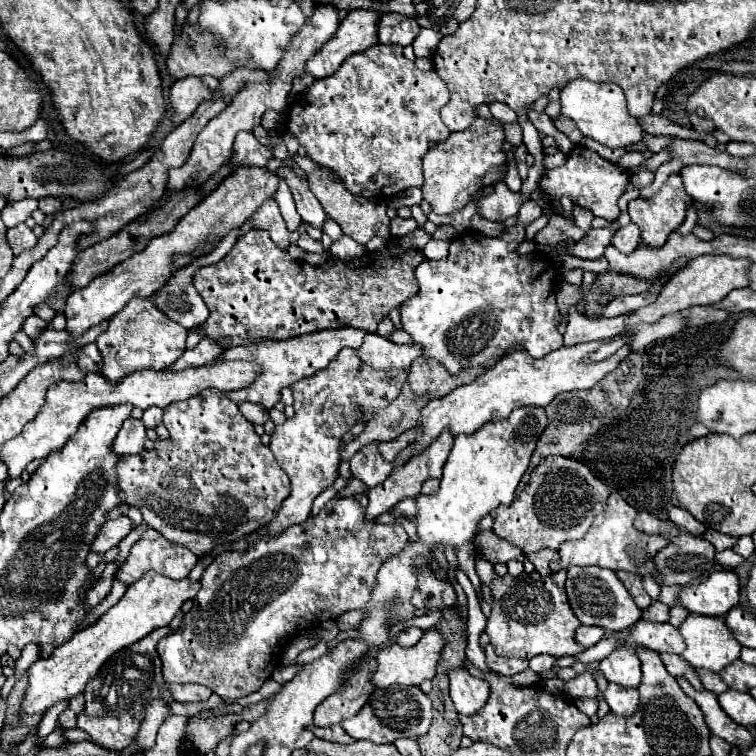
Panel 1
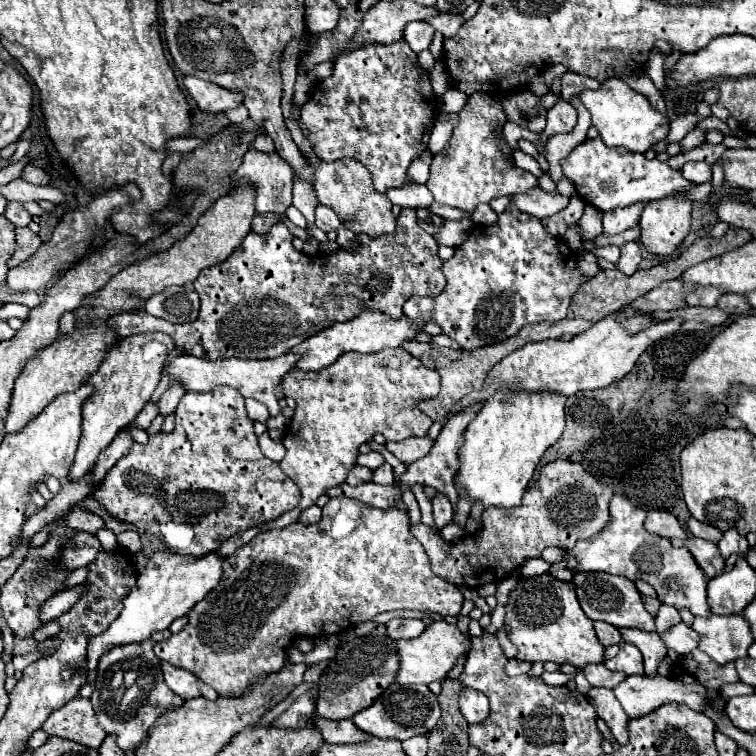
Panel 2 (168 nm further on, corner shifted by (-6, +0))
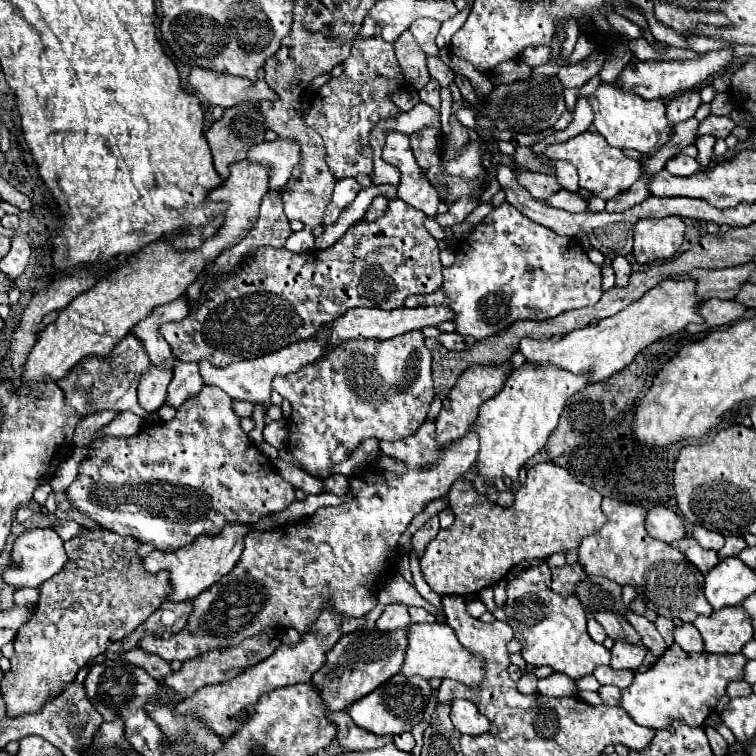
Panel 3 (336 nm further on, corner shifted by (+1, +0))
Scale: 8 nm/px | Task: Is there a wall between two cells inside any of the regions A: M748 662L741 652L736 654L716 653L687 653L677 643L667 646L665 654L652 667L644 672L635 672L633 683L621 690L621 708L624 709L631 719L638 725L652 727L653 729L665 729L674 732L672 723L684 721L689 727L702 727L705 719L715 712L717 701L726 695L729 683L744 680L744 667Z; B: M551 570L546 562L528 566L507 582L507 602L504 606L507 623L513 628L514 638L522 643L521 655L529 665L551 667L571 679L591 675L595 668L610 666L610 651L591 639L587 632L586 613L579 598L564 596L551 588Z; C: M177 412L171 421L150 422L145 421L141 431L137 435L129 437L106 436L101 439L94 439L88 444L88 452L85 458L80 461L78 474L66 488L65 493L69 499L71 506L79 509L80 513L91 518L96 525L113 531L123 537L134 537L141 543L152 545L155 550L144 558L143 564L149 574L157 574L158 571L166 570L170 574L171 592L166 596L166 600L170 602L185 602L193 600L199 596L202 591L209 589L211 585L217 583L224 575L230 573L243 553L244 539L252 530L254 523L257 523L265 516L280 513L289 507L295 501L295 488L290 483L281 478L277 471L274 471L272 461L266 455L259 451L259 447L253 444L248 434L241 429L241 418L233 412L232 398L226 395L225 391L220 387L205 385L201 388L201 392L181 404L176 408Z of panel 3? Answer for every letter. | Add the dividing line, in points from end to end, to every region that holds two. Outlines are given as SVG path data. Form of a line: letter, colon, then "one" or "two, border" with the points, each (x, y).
A: one
B: one
C: two, border (252, 526), (242, 522), (228, 523), (218, 533), (201, 534), (180, 549), (155, 550)

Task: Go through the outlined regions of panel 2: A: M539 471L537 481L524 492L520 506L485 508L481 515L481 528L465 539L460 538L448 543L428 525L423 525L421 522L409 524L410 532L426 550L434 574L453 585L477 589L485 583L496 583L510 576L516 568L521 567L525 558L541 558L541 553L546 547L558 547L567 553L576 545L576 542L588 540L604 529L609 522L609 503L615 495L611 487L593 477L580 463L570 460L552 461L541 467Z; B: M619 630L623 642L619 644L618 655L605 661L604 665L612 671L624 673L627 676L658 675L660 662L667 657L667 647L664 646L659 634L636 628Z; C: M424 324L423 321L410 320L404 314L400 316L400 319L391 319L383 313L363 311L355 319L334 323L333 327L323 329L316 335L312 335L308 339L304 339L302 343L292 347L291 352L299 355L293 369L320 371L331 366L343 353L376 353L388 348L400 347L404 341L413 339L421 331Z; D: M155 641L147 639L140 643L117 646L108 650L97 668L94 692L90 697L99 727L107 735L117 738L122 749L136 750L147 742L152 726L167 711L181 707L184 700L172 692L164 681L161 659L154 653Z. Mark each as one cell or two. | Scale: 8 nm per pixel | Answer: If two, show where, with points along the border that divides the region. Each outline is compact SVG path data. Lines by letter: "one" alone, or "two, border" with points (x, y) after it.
A: one
B: two, border (623, 642), (631, 643), (639, 651), (642, 656), (645, 673)
C: one
D: one

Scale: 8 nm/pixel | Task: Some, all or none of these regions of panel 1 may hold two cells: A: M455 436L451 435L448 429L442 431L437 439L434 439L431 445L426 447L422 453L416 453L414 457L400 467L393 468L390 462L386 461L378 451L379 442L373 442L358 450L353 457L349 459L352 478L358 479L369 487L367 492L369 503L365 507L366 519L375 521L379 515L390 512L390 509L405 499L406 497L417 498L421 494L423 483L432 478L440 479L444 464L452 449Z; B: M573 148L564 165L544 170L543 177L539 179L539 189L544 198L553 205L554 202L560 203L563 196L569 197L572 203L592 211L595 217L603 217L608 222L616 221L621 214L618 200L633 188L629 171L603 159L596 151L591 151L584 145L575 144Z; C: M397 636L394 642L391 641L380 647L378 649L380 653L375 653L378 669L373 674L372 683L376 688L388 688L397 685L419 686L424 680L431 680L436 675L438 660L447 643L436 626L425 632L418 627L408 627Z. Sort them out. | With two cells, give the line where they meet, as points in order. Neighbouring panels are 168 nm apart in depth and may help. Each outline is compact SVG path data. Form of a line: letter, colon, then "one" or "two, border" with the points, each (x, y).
A: two, border (393, 468), (381, 482), (369, 488)
B: one
C: two, border (424, 632), (416, 644), (402, 646), (394, 642)

